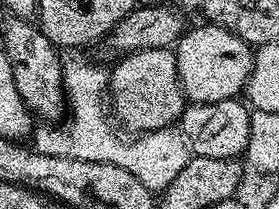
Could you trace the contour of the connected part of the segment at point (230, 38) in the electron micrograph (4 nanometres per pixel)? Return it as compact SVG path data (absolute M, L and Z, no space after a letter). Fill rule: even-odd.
M203 24L185 29L174 47L178 80L189 103L214 104L218 100L236 98L243 91L252 71L253 47L221 26Z

